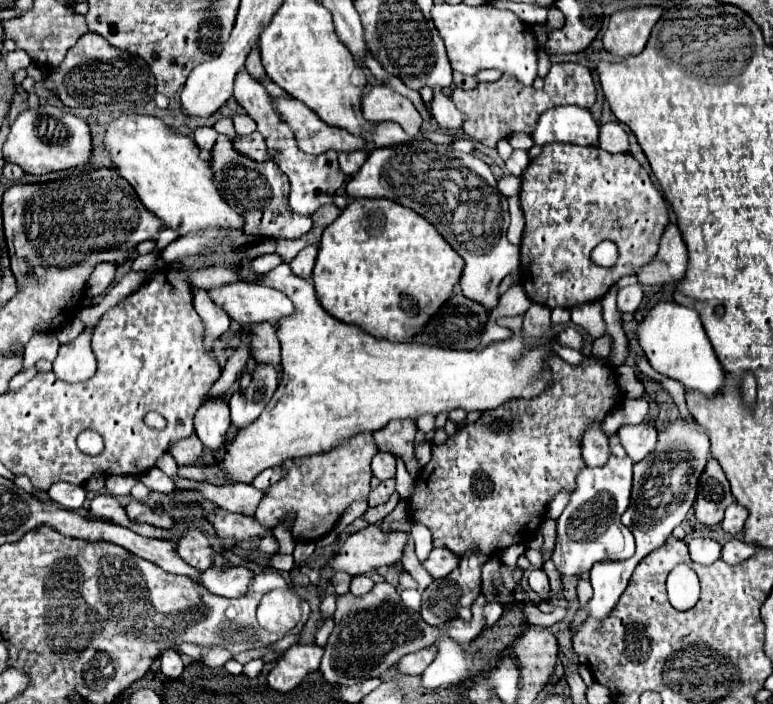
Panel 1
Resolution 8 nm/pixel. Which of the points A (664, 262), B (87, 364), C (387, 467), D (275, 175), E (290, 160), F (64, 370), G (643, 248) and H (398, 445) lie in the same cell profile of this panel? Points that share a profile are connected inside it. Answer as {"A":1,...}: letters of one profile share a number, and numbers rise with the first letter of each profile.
{"A":1,"B":2,"C":3,"D":4,"E":5,"F":2,"G":6,"H":7}

